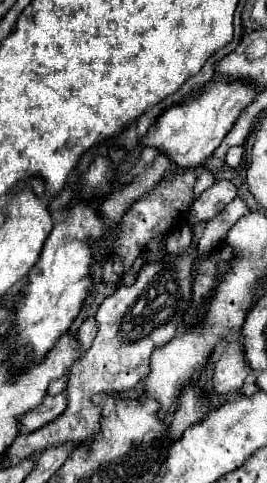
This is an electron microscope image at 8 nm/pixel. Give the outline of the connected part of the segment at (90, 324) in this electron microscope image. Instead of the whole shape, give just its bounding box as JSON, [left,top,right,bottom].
[79,316,97,350]

